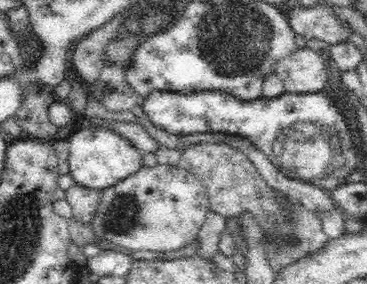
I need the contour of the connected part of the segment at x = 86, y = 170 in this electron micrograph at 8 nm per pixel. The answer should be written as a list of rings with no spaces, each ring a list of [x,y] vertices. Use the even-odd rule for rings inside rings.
[[[82,127],[68,137],[70,144],[69,168],[76,184],[89,189],[104,190],[120,183],[142,169],[142,152],[137,150],[127,139],[109,129]]]

